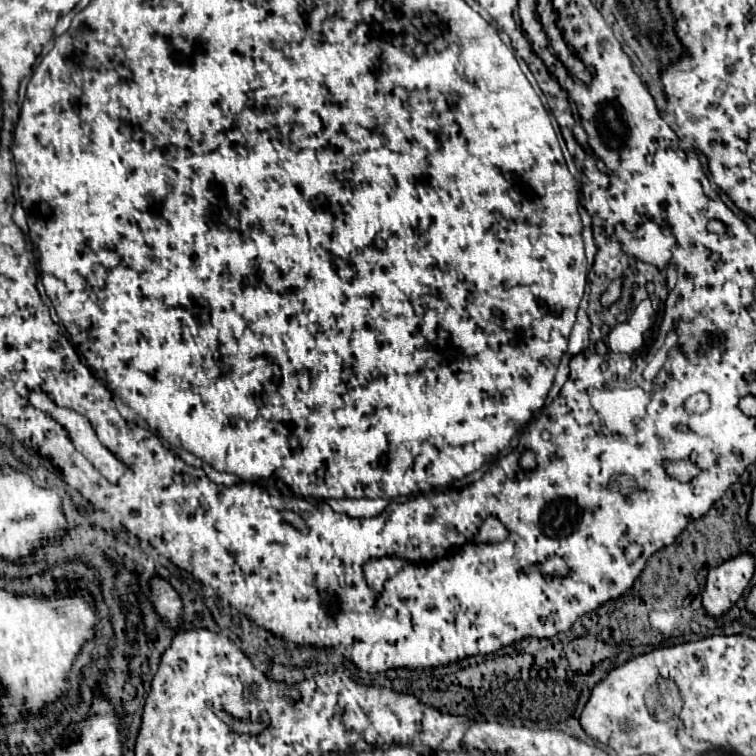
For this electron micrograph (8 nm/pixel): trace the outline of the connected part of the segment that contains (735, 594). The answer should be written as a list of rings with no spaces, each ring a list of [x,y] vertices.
[[[740,553],[708,571],[702,605],[710,615],[726,613],[742,595],[754,575],[752,553]]]

